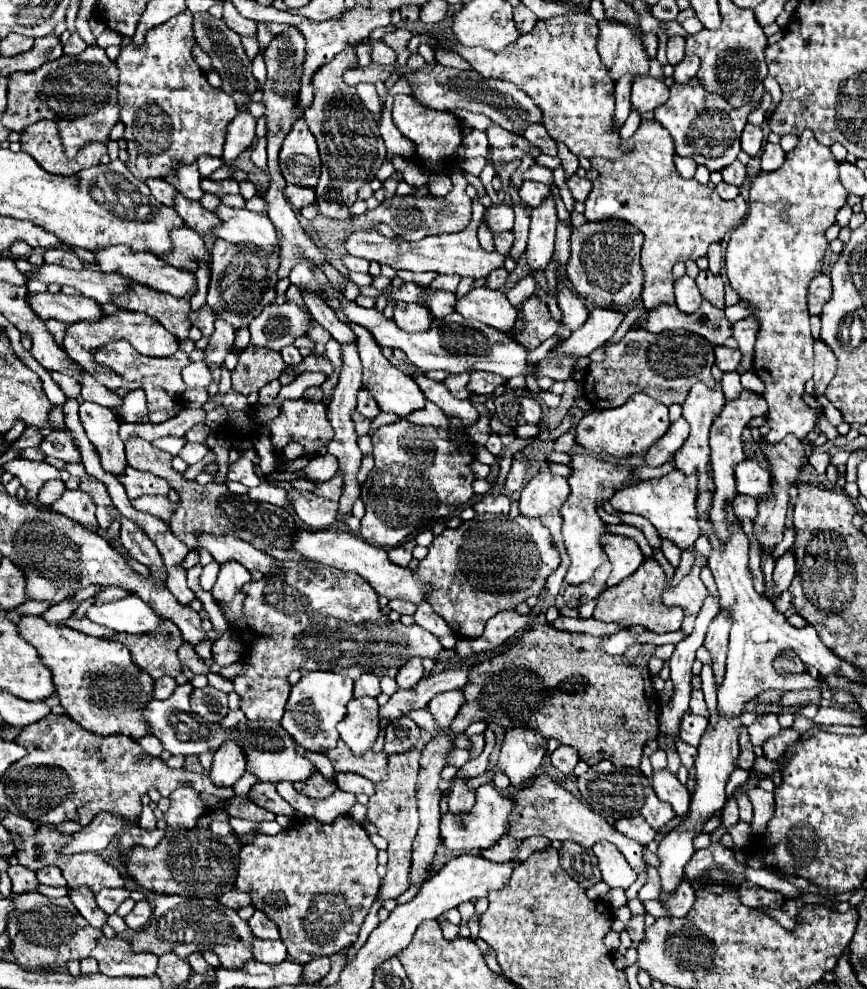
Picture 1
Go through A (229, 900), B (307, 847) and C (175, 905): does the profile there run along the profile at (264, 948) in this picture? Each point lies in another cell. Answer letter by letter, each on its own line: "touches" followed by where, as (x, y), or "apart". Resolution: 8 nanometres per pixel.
A: apart
B: touches (284, 946)
C: touches (250, 947)

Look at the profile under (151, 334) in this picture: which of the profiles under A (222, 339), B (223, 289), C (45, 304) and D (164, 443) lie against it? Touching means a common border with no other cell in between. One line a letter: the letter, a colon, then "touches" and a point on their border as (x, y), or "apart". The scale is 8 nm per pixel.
A: apart
B: apart
C: touches (86, 322)
D: apart

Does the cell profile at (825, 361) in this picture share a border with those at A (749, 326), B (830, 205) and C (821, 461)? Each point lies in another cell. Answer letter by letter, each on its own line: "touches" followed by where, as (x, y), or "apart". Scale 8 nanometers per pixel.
A: apart
B: touches (813, 359)
C: apart

